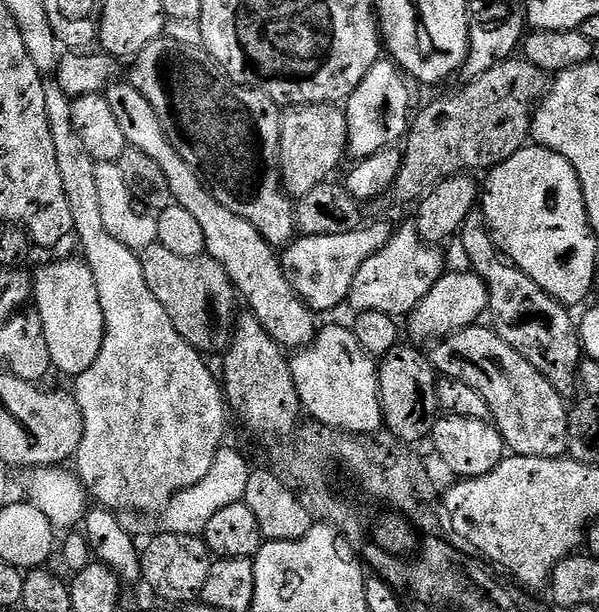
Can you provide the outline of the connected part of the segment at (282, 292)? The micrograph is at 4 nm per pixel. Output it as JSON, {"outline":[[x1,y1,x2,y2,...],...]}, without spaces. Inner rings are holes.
{"outline":[[117,81,108,88,108,100,114,118,122,128,129,147,138,149,138,153,146,153,166,173,166,185,170,185,172,203,186,209,198,221,205,237,204,250,208,258,218,261,222,269,230,277,232,286,241,300,248,302,247,310,258,317,258,321,268,331,269,337,278,346,295,353,309,347,316,339,318,330,317,316,290,289,290,283,282,273,280,256,277,248,268,243,250,225,250,221,242,221,238,213,230,213,226,205,217,201,206,188,204,182,182,161,178,149,170,145,166,133,162,129,162,121,158,121,158,113,154,113,150,101,138,93,138,89,128,81]]}

